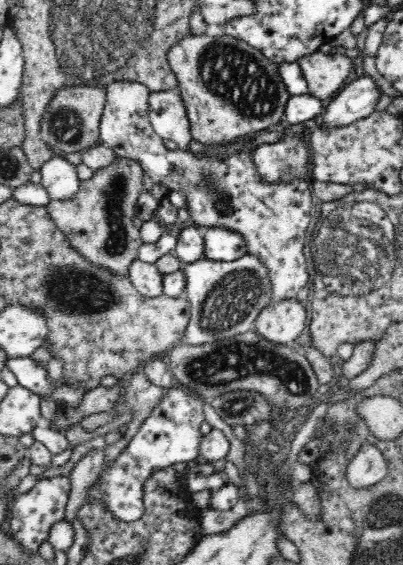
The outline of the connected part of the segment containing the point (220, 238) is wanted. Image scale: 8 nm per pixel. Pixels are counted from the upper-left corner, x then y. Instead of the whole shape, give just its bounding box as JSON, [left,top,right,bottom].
[204,228,246,262]

